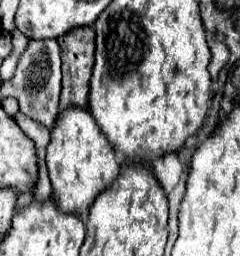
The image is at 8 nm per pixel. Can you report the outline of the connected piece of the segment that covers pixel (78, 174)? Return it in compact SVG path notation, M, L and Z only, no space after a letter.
M70 107L58 115L58 121L50 129L50 143L46 147L46 165L52 181L52 195L58 201L60 211L76 211L86 219L90 203L96 199L96 193L104 191L120 173L116 153L112 143L98 129L88 107Z

